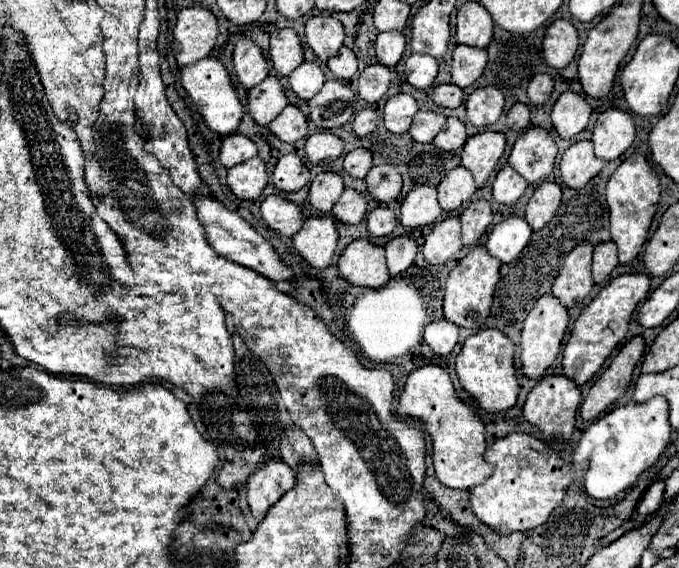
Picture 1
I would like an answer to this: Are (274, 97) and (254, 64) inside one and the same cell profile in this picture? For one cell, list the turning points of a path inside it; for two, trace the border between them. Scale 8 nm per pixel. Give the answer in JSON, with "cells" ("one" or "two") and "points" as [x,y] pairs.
{"cells":"two","points":[[249,91],[252,88],[255,88],[258,84],[261,84],[270,75]]}

